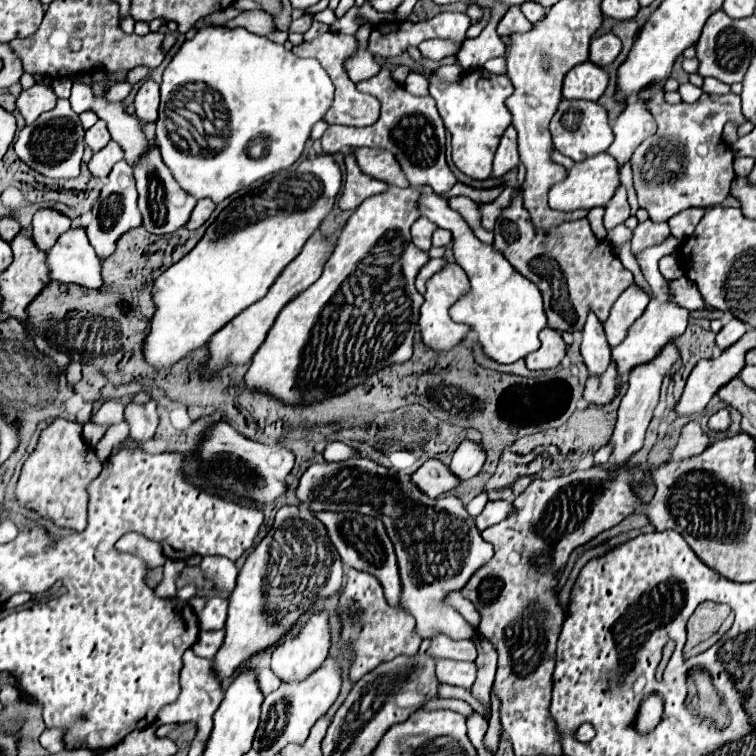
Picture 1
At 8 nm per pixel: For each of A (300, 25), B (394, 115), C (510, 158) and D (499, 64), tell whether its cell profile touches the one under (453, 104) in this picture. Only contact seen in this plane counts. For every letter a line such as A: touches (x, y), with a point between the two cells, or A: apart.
A: apart
B: touches (438, 111)
C: touches (497, 148)
D: touches (492, 72)

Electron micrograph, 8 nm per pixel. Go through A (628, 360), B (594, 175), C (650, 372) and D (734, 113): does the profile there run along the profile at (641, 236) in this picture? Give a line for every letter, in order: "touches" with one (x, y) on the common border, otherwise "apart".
A: touches (653, 245)
B: apart
C: apart
D: touches (657, 221)

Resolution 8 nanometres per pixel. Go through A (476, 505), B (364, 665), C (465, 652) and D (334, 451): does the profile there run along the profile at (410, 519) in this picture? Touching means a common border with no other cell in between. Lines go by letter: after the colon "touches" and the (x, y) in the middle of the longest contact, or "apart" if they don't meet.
A: touches (468, 511)
B: touches (414, 622)
C: touches (451, 637)
D: touches (342, 460)

